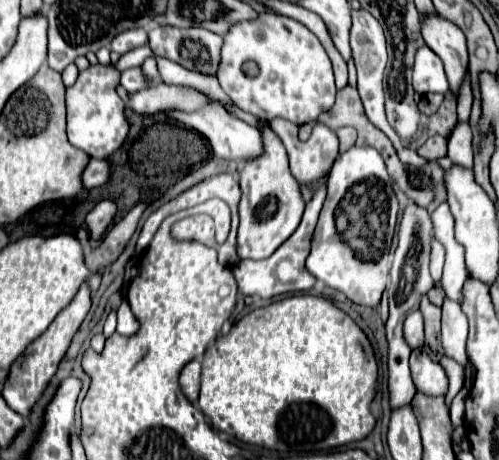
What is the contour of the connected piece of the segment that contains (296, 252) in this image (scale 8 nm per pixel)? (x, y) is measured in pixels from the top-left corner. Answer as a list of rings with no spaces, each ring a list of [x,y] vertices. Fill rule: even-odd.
[[[320,187],[314,191],[312,201],[306,203],[306,211],[302,217],[302,223],[298,225],[296,233],[268,259],[262,261],[252,261],[252,259],[244,259],[240,261],[240,265],[236,265],[236,269],[232,269],[238,285],[240,285],[240,293],[244,295],[258,295],[262,299],[272,299],[276,295],[284,295],[284,293],[298,293],[298,291],[308,291],[314,287],[316,279],[306,271],[304,261],[310,253],[310,241],[312,241],[312,233],[320,215],[320,209],[324,205],[326,199],[326,189]]]

